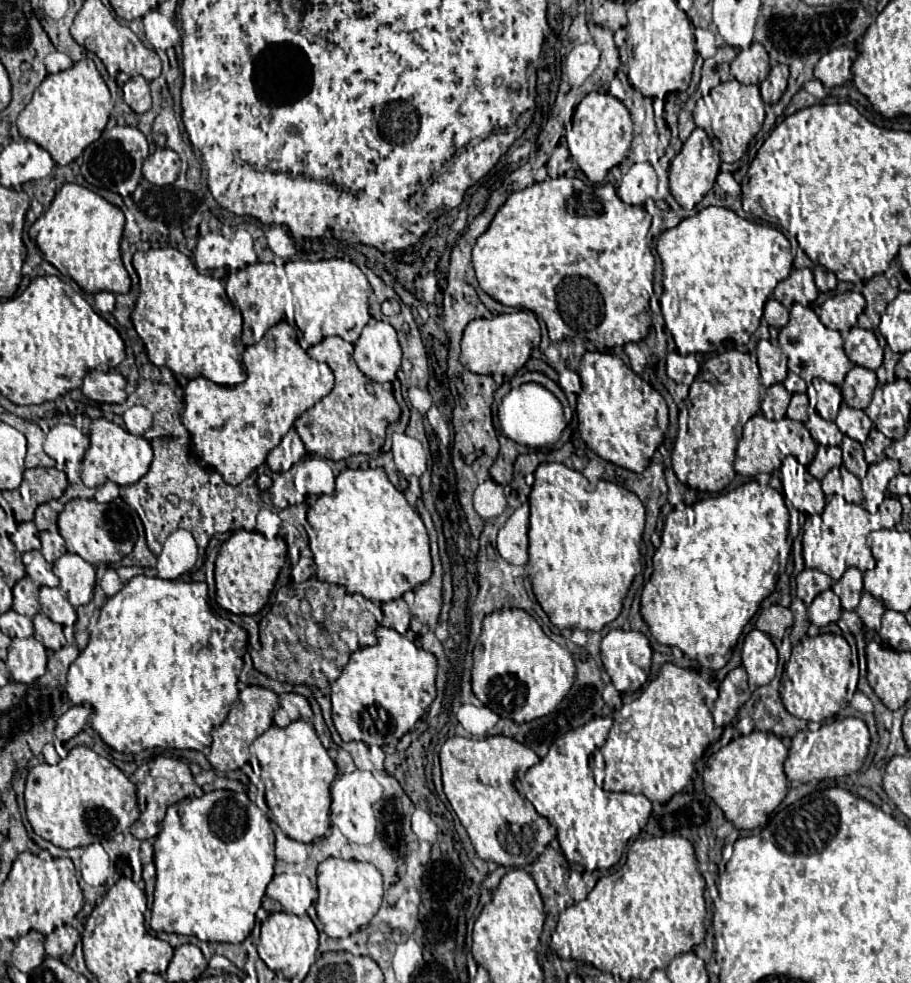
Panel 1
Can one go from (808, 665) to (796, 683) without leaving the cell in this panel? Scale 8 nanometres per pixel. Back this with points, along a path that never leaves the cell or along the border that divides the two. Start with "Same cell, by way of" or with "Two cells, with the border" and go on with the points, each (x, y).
Same cell, by way of (800, 686)

